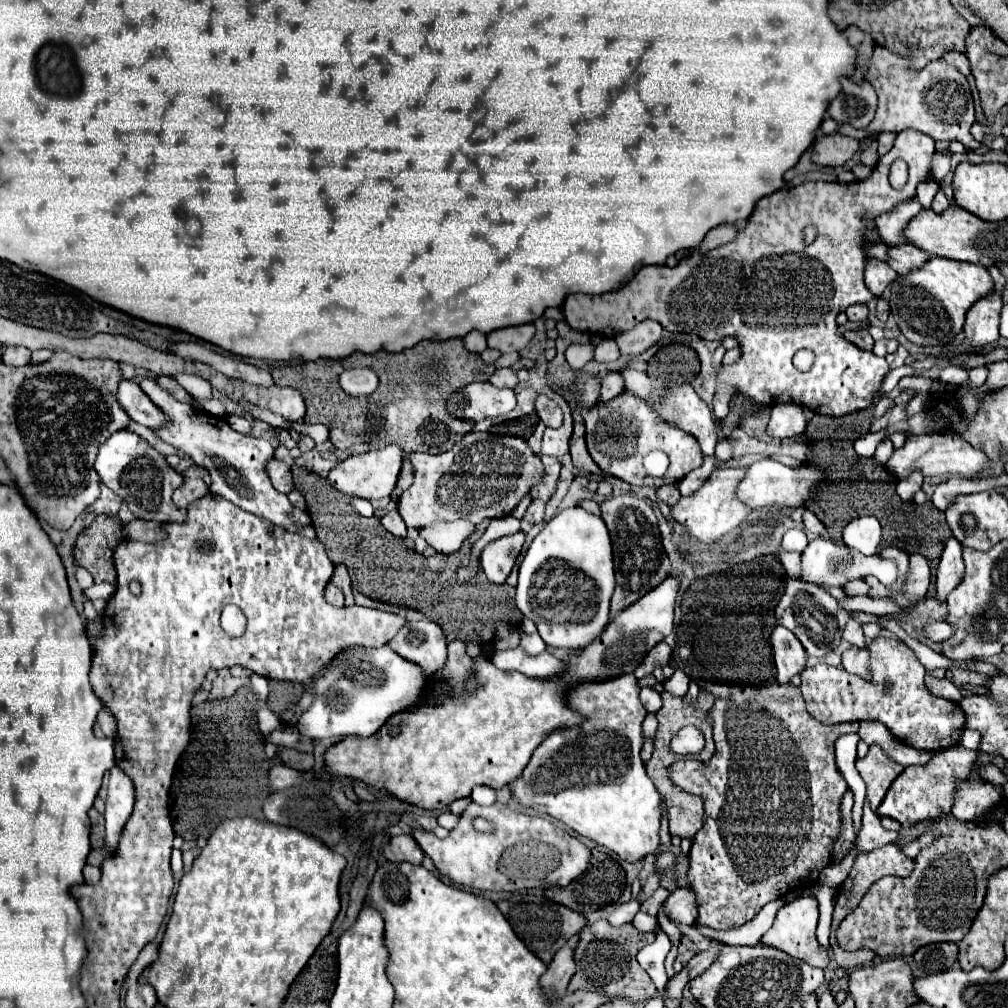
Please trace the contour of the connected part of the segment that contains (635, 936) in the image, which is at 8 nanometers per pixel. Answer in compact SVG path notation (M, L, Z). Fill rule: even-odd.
M600 919L580 931L578 945L574 949L576 973L568 985L568 993L574 991L596 991L608 997L628 997L636 1003L656 995L656 987L648 973L638 965L636 953L654 941L654 933L642 933L632 923L612 927L606 919Z

